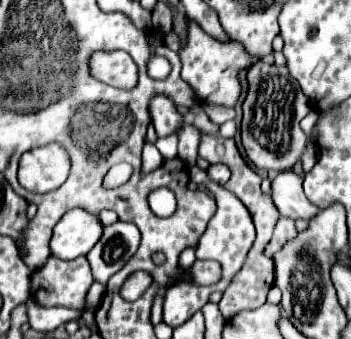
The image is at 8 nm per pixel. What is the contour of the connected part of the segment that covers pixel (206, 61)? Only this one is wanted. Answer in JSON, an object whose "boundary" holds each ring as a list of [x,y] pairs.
{"boundary":[[[187,19],[187,43],[179,51],[183,71],[181,77],[189,87],[195,91],[199,103],[205,105],[223,105],[223,107],[235,107],[241,97],[241,79],[239,71],[249,69],[253,61],[259,61],[259,57],[251,55],[243,43],[239,41],[217,41],[215,37],[207,35],[193,19]]]}

